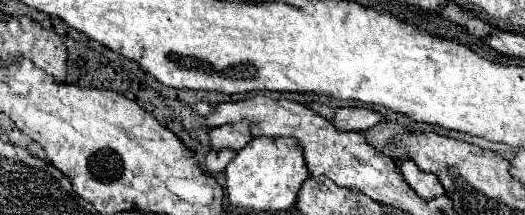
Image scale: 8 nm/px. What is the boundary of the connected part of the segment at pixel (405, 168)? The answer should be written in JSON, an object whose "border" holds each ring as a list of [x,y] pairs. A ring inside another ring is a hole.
{"border":[[[403,159],[399,163],[401,173],[405,177],[405,181],[411,185],[411,189],[423,197],[423,199],[433,199],[433,197],[441,197],[445,195],[445,189],[441,187],[437,175],[433,173],[425,173],[421,169],[417,169],[417,165],[411,159]]]}

